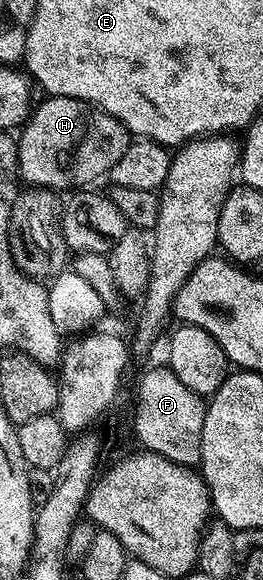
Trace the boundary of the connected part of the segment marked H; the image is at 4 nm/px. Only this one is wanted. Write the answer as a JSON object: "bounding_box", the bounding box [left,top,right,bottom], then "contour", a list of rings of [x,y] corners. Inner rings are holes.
{"bounding_box":[17,96,131,194],"contour":[[[49,96],[38,108],[36,105],[20,132],[17,146],[20,179],[26,185],[53,189],[58,194],[64,193],[64,188],[85,190],[96,185],[93,184],[96,180],[104,181],[131,143],[131,133],[115,118],[66,96]],[[57,164],[62,172],[57,172]]]}

